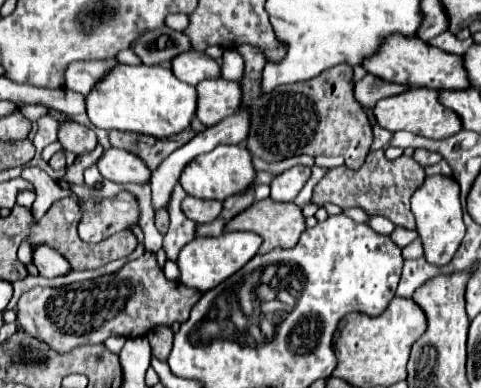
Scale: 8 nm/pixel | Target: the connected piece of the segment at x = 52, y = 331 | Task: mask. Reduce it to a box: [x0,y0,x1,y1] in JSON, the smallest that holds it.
[17,252,199,352]

